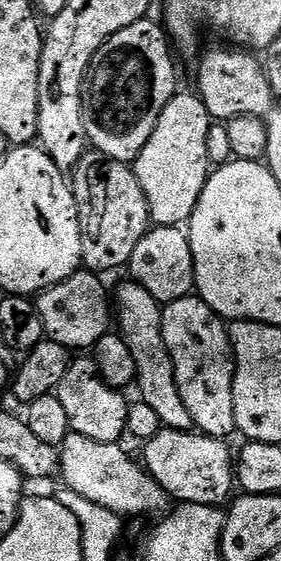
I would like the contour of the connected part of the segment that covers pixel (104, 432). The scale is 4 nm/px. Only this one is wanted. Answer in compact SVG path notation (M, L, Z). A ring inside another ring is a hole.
M73 358L66 369L66 377L62 377L54 394L62 401L66 417L70 417L70 425L75 434L103 443L120 443L125 438L128 430L129 400L124 400L123 390L111 387L106 380L100 378L91 358Z

